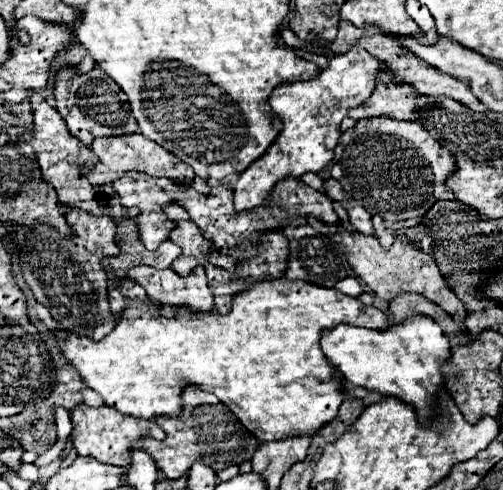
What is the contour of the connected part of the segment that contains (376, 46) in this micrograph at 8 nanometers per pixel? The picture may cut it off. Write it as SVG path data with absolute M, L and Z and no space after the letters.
M343 20L343 22L339 24L339 34L337 34L335 42L331 42L331 44L321 44L321 46L325 46L325 50L329 50L329 52L339 54L339 52L345 52L345 50L347 50L349 46L353 46L353 44L359 44L359 46L365 48L371 56L375 56L375 58L381 62L381 66L387 68L387 70L393 74L393 80L395 80L395 82L407 82L407 84L411 84L419 94L429 94L429 96L435 96L435 98L437 98L437 96L447 96L447 98L453 98L453 100L465 104L467 108L471 108L471 110L475 110L475 112L485 112L485 110L487 110L487 106L485 106L483 102L479 102L479 100L471 94L467 82L461 82L461 80L457 80L457 78L453 78L453 76L447 76L447 74L443 74L443 72L439 72L439 70L427 66L423 60L419 60L417 56L413 56L407 48L399 46L399 44L397 44L393 38L389 38L387 34L383 36L383 34L369 32L367 26L365 26L365 28L355 28L351 22L345 22L345 20Z

